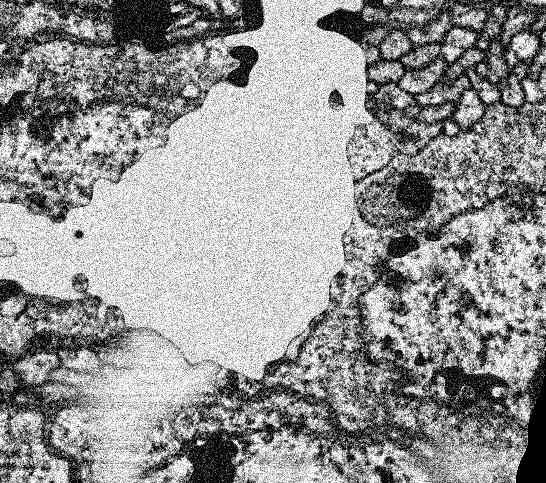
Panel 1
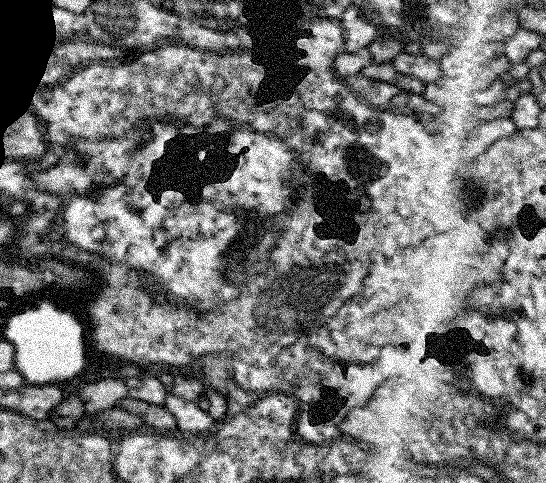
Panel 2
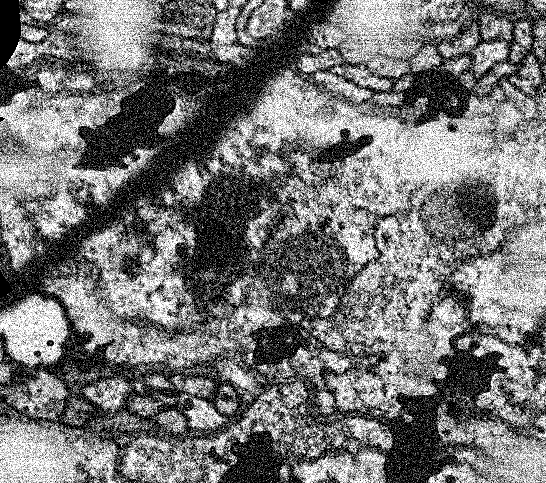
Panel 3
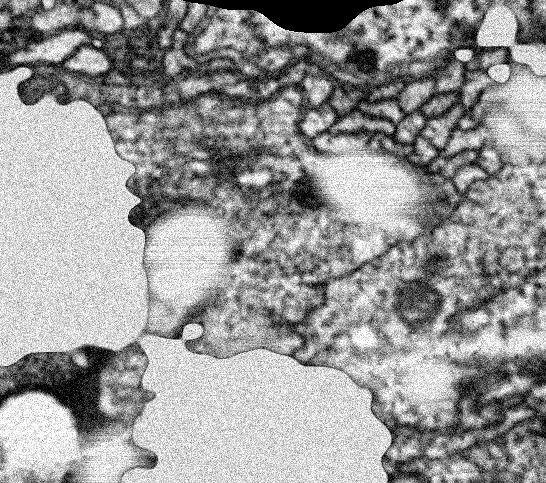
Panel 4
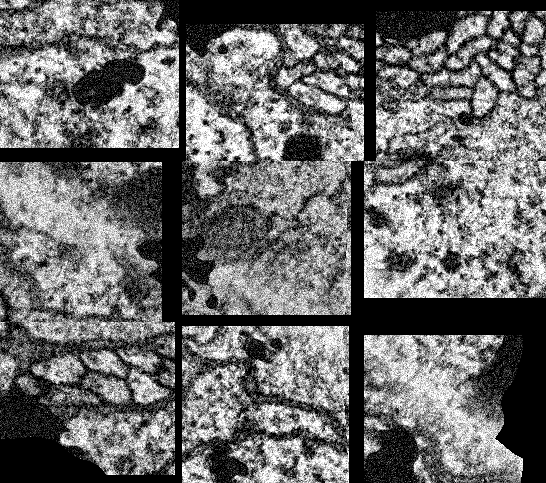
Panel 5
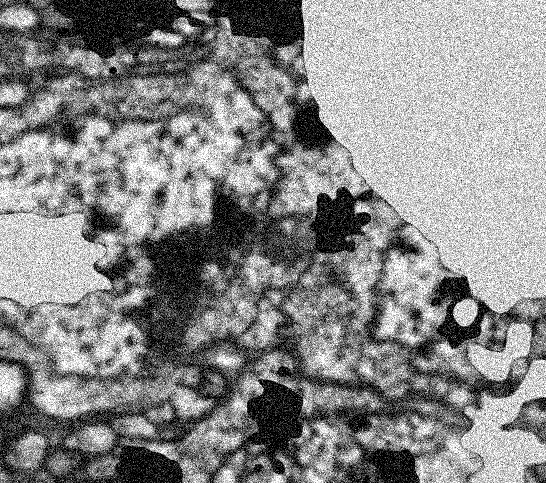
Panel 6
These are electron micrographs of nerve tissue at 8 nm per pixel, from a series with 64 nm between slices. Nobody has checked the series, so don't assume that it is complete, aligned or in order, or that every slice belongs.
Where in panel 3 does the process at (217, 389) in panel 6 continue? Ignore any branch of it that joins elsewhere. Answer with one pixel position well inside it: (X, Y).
(226, 398)

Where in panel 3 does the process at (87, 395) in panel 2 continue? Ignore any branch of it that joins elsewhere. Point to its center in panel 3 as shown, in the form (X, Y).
(109, 395)

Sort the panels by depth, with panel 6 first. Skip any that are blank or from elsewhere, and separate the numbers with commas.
6, 5, 3, 1, 2, 4

